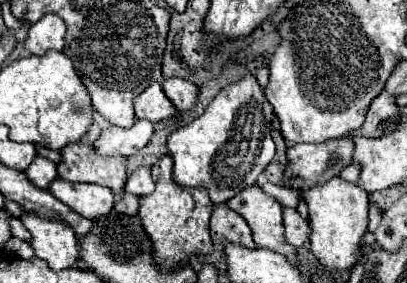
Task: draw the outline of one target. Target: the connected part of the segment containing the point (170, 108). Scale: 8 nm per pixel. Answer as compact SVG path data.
M154 82L140 96L134 98L134 112L136 112L136 118L144 118L144 120L150 120L150 122L160 122L160 120L170 118L172 114L176 114L176 108L166 98L166 94L162 90L162 84Z

